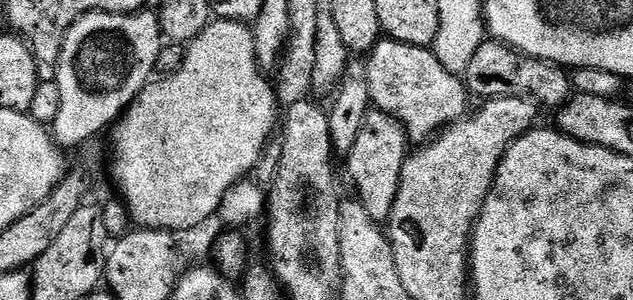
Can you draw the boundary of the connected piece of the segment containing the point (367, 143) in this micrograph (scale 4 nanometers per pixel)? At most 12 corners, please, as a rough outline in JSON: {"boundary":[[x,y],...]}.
{"boundary":[[370,110],[347,152],[370,218],[387,221],[410,141],[397,116]]}

